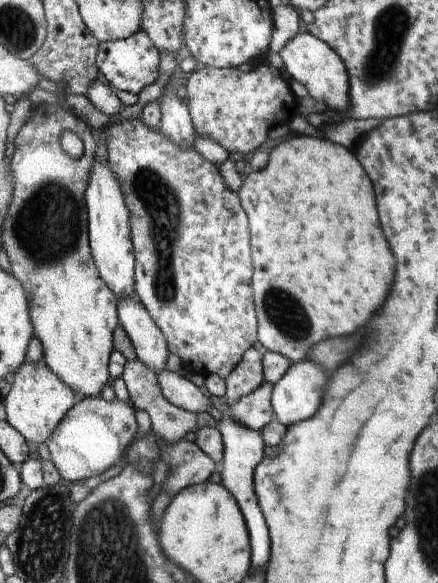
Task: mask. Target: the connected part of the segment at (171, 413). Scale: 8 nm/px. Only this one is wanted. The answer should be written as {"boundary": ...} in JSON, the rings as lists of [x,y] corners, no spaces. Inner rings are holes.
{"boundary":[[[126,360],[122,378],[128,389],[129,402],[135,409],[143,409],[143,411],[149,415],[152,430],[161,437],[163,441],[167,441],[167,443],[173,445],[173,443],[185,439],[185,436],[189,432],[197,431],[197,413],[191,413],[191,411],[178,408],[172,403],[169,403],[169,401],[163,397],[163,393],[161,393],[158,375],[154,371],[151,371],[141,360]]]}

